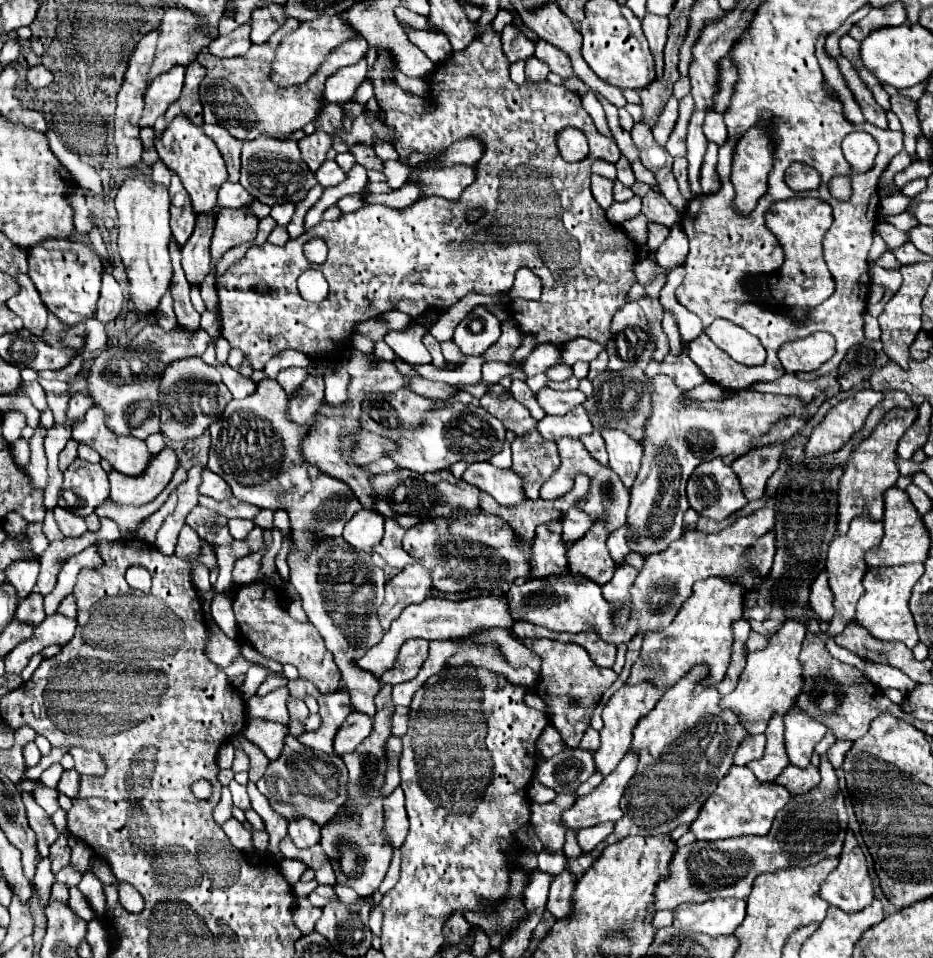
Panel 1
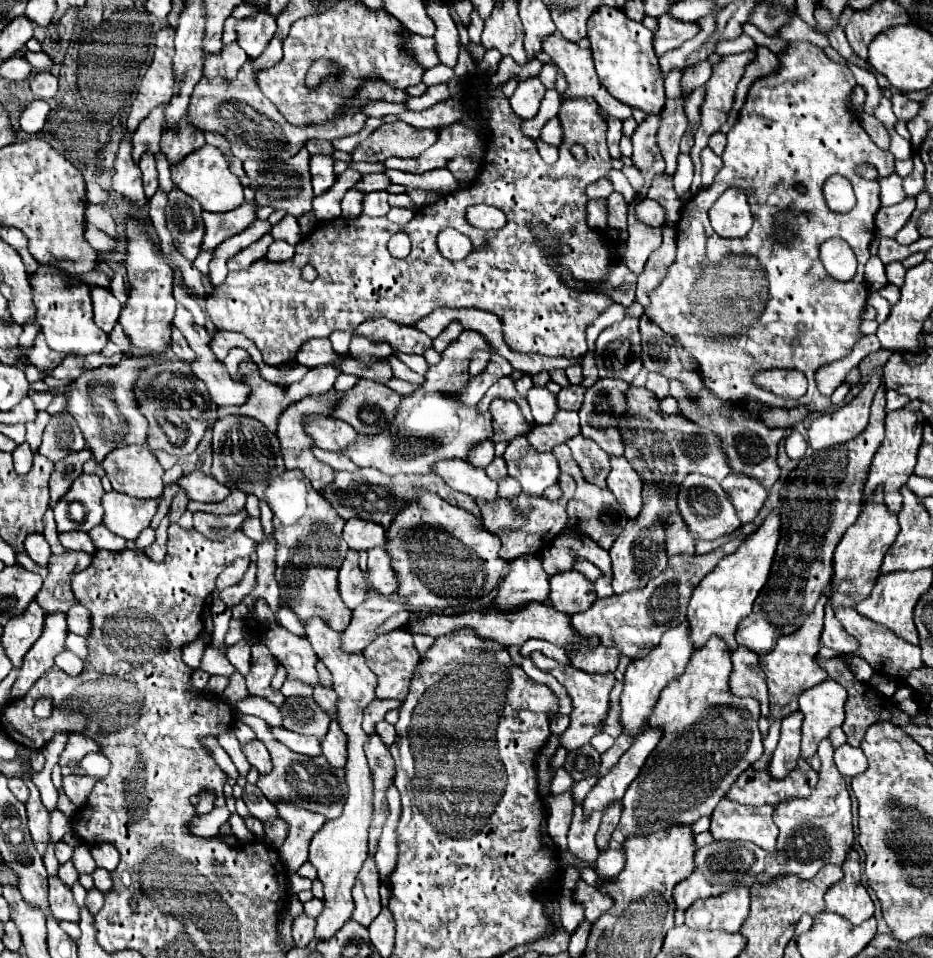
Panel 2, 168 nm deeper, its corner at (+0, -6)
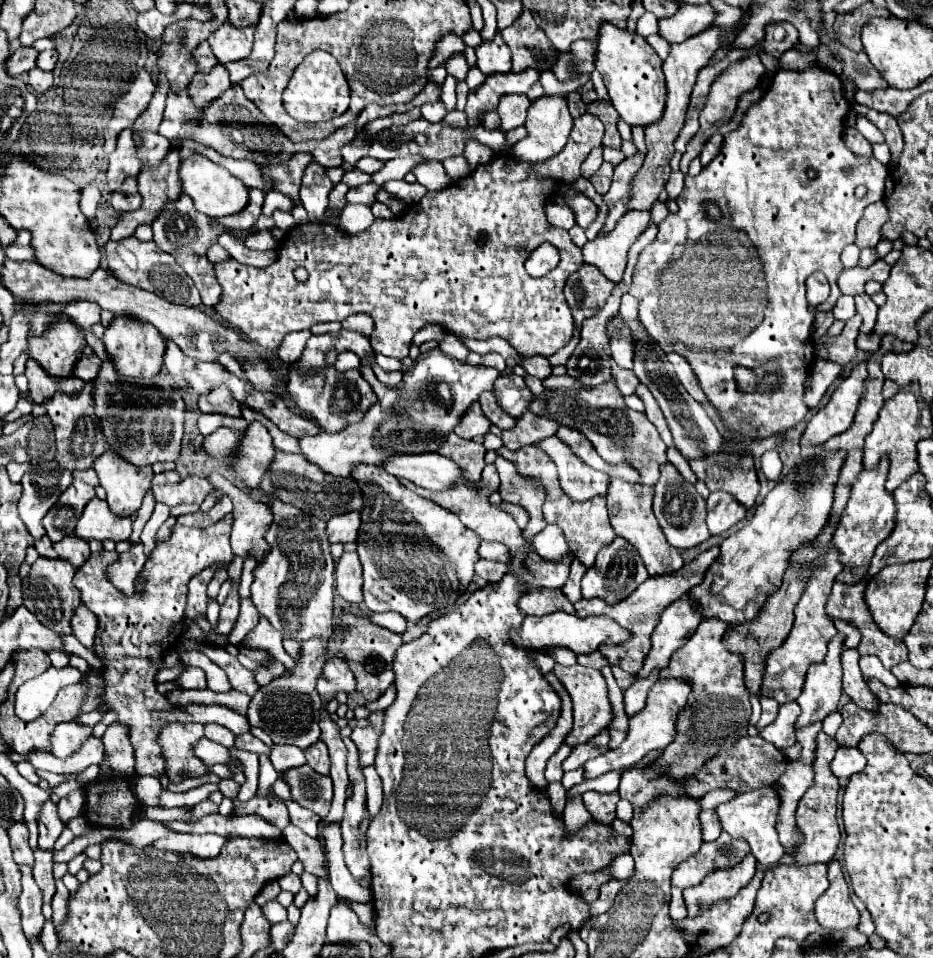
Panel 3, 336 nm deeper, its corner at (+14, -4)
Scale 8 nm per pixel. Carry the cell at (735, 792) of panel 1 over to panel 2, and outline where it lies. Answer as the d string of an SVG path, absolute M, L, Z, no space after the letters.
M724 796L714 808L710 834L714 840L748 840L766 850L774 850L778 828L772 820L774 806L746 806Z

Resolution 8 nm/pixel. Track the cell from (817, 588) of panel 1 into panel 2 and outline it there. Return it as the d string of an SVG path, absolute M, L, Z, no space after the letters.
M830 600L826 602L826 616L824 616L824 630L822 630L822 644L832 648L838 656L842 654L856 654L858 642L842 630L842 624L834 616L834 610L830 606Z

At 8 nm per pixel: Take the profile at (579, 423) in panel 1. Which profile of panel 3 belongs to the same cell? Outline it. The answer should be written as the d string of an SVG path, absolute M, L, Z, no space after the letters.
M524 412L524 416L516 418L516 426L502 432L502 444L510 450L518 450L528 444L536 444L548 436L554 436L558 424L554 420L540 418L532 412Z

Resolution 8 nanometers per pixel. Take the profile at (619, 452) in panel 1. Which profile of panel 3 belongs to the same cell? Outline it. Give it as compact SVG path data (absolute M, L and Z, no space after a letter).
M612 480L610 490L606 494L610 522L612 522L614 532L620 538L628 540L638 550L650 576L662 576L662 574L676 572L680 566L684 566L684 562L682 562L680 552L666 542L666 538L658 526L658 520L652 512L652 496L654 496L652 486L634 486L634 484L628 484L624 480Z

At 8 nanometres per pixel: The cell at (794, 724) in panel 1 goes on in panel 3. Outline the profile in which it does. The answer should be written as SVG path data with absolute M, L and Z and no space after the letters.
M836 634L828 642L826 660L812 664L808 668L802 694L796 700L802 708L796 728L824 720L828 714L836 710L836 704L842 696L842 664L840 664L842 648L844 648L844 636Z

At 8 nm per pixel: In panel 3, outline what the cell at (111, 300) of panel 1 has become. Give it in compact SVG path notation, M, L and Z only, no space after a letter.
M78 300L66 306L64 316L68 320L72 320L76 326L80 326L82 330L88 330L92 324L100 322L100 312L102 308L94 302L86 302L86 300Z

